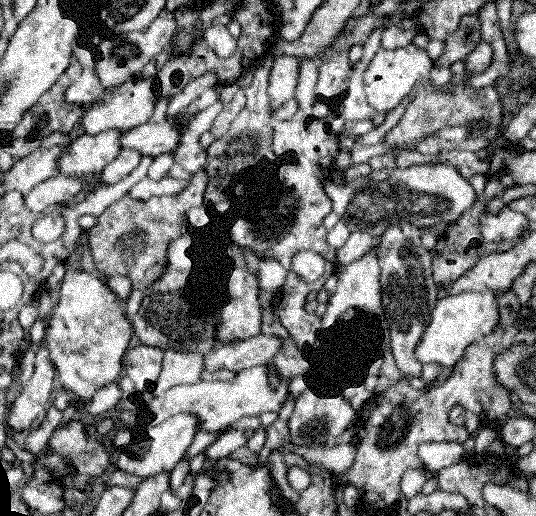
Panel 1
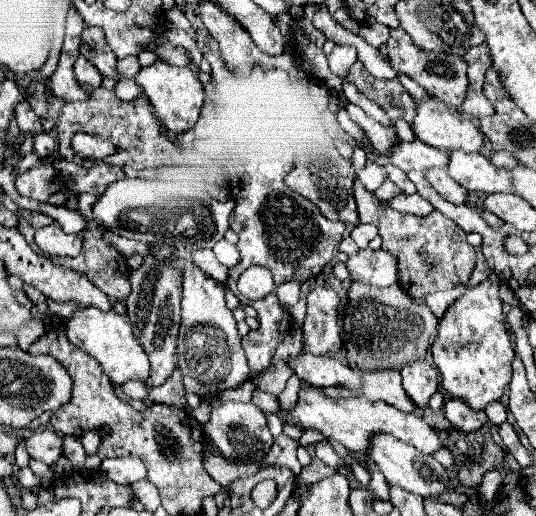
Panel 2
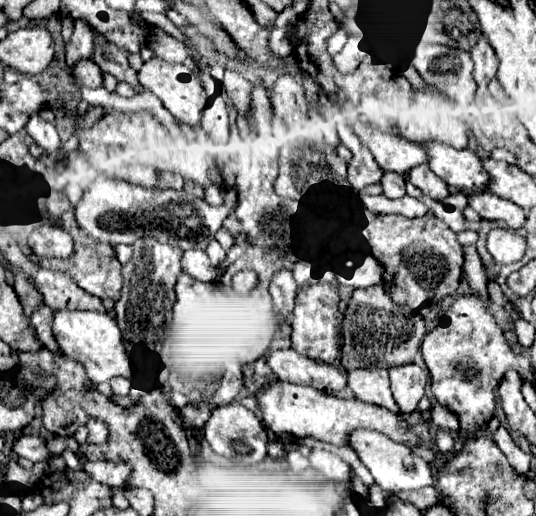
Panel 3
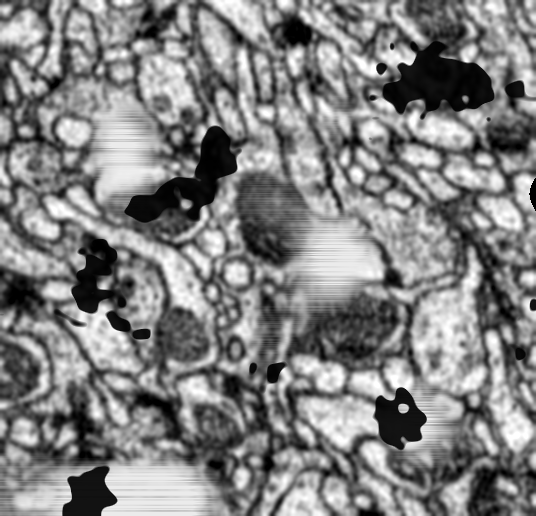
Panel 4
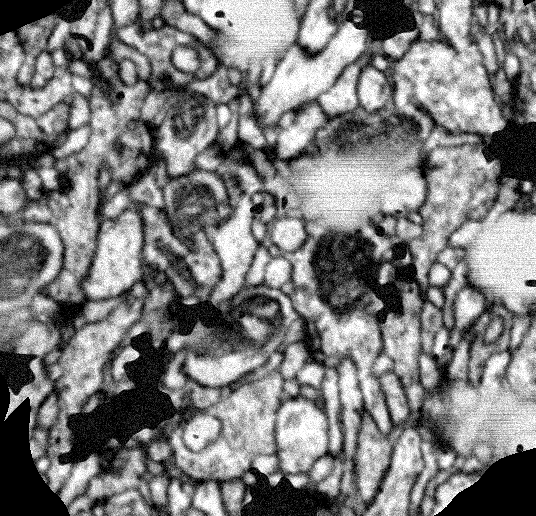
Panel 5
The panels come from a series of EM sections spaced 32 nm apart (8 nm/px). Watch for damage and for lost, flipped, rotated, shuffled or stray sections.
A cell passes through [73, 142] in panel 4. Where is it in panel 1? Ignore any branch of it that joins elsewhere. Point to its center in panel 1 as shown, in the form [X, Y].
[458, 134]

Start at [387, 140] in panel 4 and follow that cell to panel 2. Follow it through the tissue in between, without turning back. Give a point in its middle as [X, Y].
[384, 138]

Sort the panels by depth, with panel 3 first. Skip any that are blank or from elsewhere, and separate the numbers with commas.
3, 1, 2, 5, 4

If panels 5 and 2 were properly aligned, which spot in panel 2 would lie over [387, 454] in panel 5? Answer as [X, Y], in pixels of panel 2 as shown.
[246, 42]

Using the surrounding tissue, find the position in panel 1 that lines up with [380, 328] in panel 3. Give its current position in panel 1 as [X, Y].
[173, 311]

